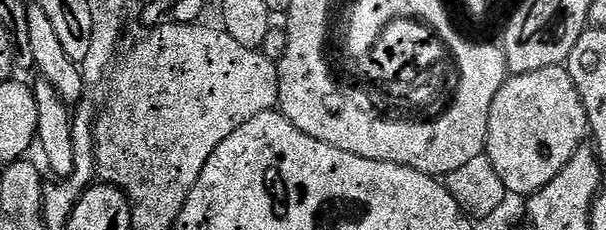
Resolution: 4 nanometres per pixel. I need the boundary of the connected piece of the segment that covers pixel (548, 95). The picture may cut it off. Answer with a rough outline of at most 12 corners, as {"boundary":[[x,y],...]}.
{"boundary":[[566,66],[504,82],[485,154],[530,197],[584,146]]}

